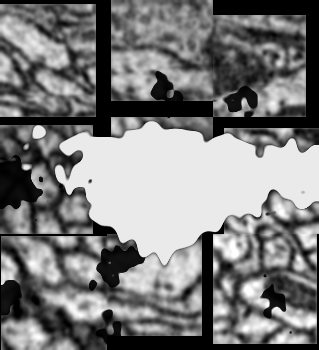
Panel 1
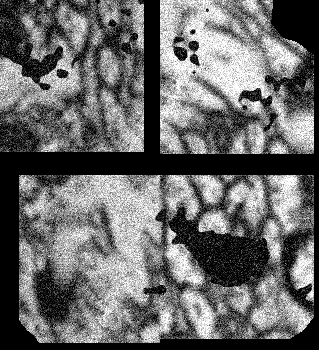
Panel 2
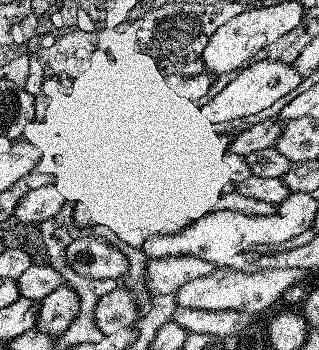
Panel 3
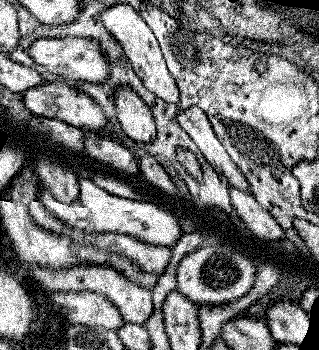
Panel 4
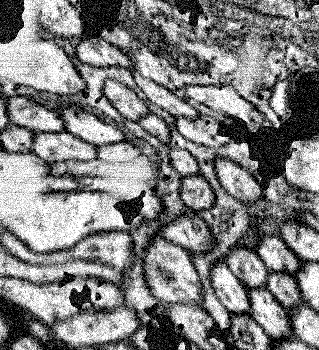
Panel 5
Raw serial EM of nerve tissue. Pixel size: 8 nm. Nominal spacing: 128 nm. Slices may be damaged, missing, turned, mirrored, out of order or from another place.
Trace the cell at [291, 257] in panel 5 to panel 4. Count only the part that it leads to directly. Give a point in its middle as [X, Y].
[289, 325]

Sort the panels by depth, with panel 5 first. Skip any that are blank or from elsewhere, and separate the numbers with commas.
5, 3, 4, 2, 1

